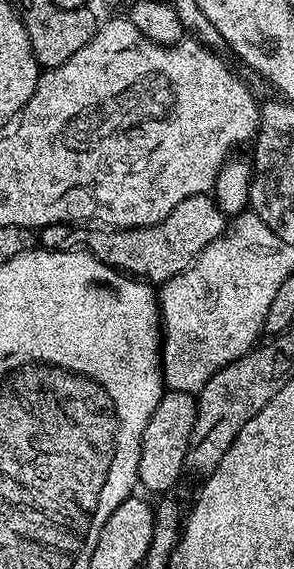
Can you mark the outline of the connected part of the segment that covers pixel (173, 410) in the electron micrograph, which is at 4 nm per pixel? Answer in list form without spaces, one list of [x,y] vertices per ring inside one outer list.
[[[163,391],[156,410],[152,410],[152,418],[148,418],[148,426],[144,426],[142,435],[138,484],[146,487],[147,493],[169,493],[171,491],[169,488],[181,478],[186,468],[186,455],[192,438],[192,430],[196,426],[197,413],[198,402],[191,393]]]

